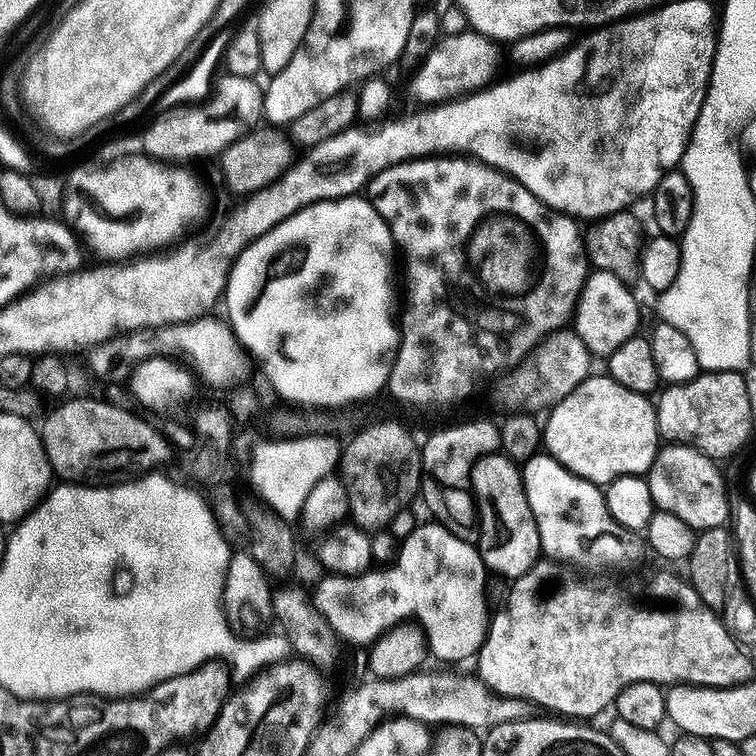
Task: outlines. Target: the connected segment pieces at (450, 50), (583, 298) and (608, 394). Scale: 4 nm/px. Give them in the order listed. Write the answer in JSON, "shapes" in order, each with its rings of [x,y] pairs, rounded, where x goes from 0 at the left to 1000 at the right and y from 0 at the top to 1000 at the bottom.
{"shapes":[[[[623,40],[599,48],[582,48],[561,78],[549,86],[545,127],[552,132],[552,139],[590,138],[644,116],[659,101],[656,89],[661,85],[661,69],[656,63],[660,63],[657,54]]],[[[779,358],[767,385],[759,414],[759,437],[783,466],[784,472],[802,474],[823,458],[833,446],[843,443],[847,434],[847,402],[837,382],[806,360]]],[[[784,495],[775,499],[770,507],[759,511],[759,516],[754,516],[754,521],[749,521],[749,526],[743,526],[739,532],[730,536],[724,550],[725,557],[721,554],[717,561],[718,591],[733,607],[743,611],[746,619],[758,624],[761,630],[767,630],[771,635],[779,635],[782,640],[803,643],[808,635],[819,630],[852,630],[860,622],[860,616],[865,611],[869,598],[872,598],[876,591],[870,558],[868,557],[866,533],[851,519],[828,516],[828,511],[823,511],[823,505],[812,505],[812,500],[803,495],[795,495],[795,497],[792,497],[792,495]]]]}

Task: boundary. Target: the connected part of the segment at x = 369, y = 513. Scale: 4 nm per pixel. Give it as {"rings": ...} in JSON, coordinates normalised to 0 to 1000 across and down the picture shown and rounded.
{"rings":[[[508,556],[504,561],[487,561],[478,571],[471,571],[454,589],[447,612],[447,628],[460,649],[460,683],[464,692],[483,701],[508,701],[526,676],[541,671],[540,661],[552,660],[556,648],[556,595],[557,589],[529,561]]]}

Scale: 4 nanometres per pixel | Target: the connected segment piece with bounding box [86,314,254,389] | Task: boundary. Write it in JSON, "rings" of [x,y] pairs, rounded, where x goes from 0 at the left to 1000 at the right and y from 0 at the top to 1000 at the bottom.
{"rings":[[[280,415],[263,418],[261,423],[249,423],[245,429],[222,429],[218,434],[151,444],[134,451],[132,455],[123,455],[114,466],[116,492],[132,503],[143,503],[147,497],[164,500],[171,496],[176,484],[196,475],[197,471],[233,472],[247,479],[266,504],[270,501],[272,507],[282,508],[286,513],[306,515],[312,511],[306,508],[327,500],[328,491],[336,487],[336,481],[323,459],[317,456],[316,447],[307,440],[307,431],[300,422],[284,423],[283,419]]]}

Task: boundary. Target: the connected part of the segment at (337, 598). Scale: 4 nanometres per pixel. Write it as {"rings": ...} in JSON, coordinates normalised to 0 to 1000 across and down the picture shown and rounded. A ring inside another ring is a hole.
{"rings":[[[561,690],[540,710],[528,716],[517,743],[493,749],[472,762],[429,759],[411,790],[418,806],[431,817],[431,823],[437,823],[456,853],[491,854],[507,836],[521,827],[549,821],[563,839],[567,864],[593,878],[603,878],[607,873],[623,874],[646,837],[648,800],[646,790],[640,787],[640,776],[647,761],[640,739],[635,735],[635,726],[626,716],[595,706],[595,701],[590,701],[583,693]]]}

